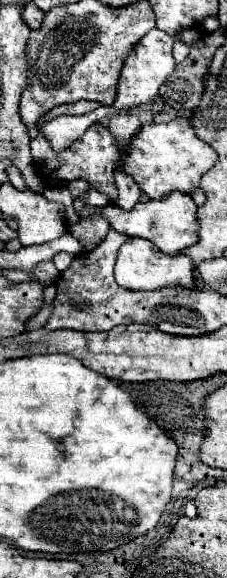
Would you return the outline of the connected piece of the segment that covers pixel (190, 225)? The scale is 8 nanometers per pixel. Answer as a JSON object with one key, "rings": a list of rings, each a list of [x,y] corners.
{"rings":[[[173,192],[165,200],[139,202],[131,210],[119,210],[119,206],[115,206],[115,204],[109,204],[109,206],[87,206],[87,210],[95,210],[95,216],[103,216],[105,220],[109,220],[111,228],[121,232],[121,234],[129,234],[129,236],[151,240],[167,256],[175,256],[175,254],[183,252],[187,246],[197,242],[197,230],[199,230],[197,210],[199,208],[197,208],[197,204],[193,202],[193,198],[189,194]]]}

